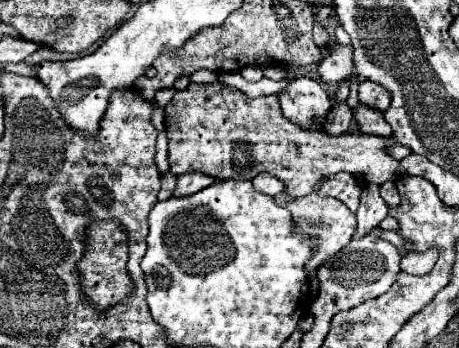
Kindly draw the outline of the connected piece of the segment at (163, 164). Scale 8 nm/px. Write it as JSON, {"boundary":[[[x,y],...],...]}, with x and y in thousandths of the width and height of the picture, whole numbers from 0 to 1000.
{"boundary":[[[344,385],[344,414],[340,414],[340,477],[353,500],[366,494],[366,443],[362,443],[362,420],[366,420],[366,397],[362,385]]]}

